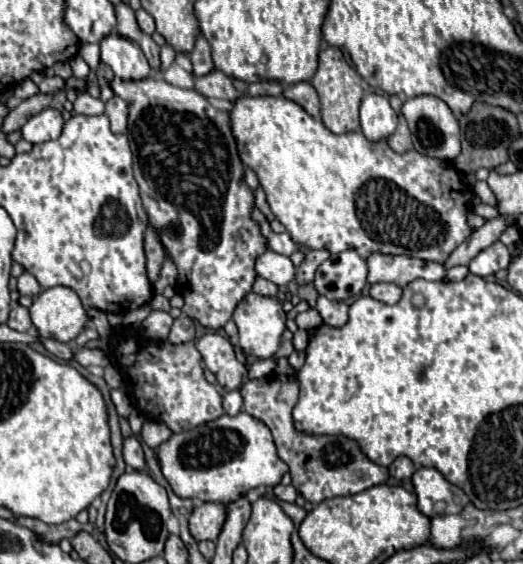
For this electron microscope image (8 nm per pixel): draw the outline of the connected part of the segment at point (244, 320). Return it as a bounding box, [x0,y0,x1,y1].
[233,291,285,359]

